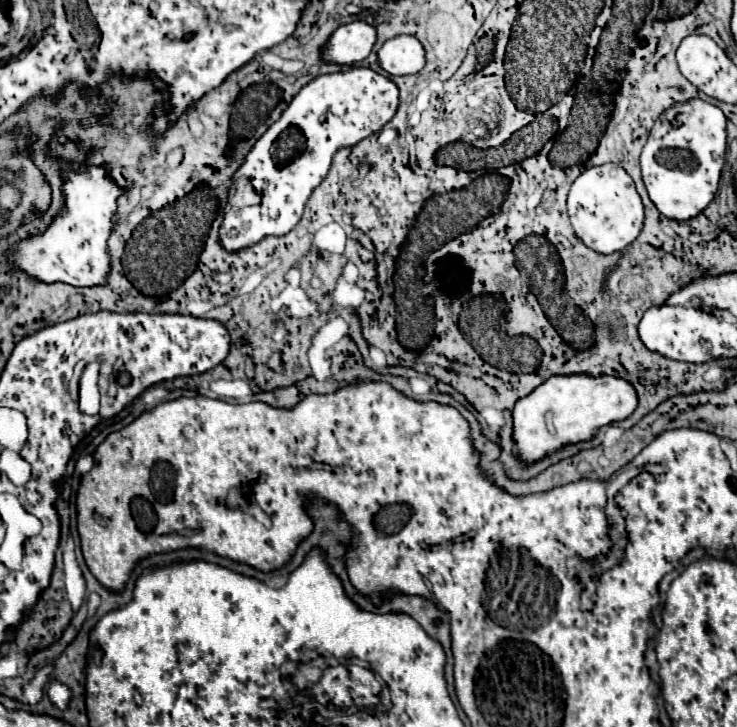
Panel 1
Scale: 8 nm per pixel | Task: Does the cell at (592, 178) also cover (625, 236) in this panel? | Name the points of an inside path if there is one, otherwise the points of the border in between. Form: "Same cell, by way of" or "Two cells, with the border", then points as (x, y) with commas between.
Same cell, by way of (607, 207)

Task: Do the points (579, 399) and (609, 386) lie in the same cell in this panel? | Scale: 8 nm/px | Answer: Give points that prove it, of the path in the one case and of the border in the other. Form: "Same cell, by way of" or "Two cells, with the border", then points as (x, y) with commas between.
Same cell, by way of (595, 394)

